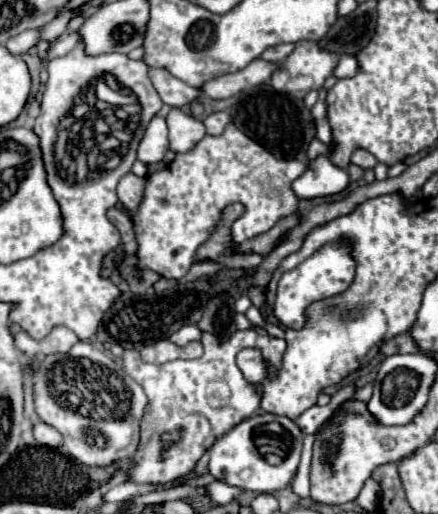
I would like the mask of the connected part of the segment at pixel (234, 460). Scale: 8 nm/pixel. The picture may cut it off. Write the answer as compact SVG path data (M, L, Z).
M258 412L214 442L208 468L216 480L224 480L230 486L254 492L274 492L292 482L302 454L302 440L304 434L294 420Z

